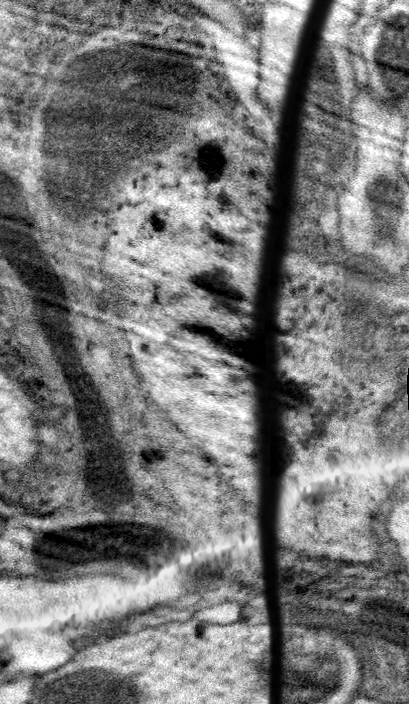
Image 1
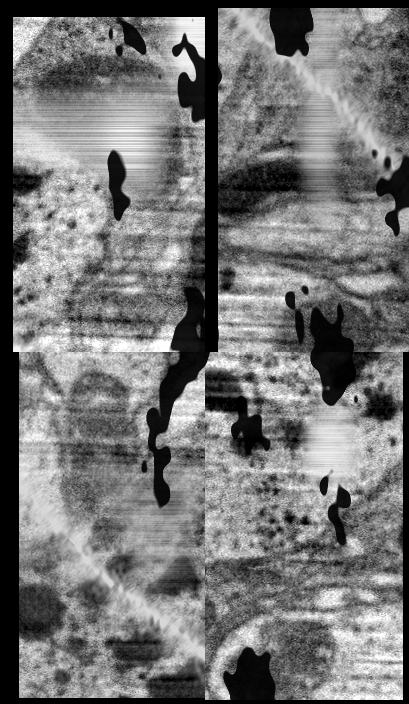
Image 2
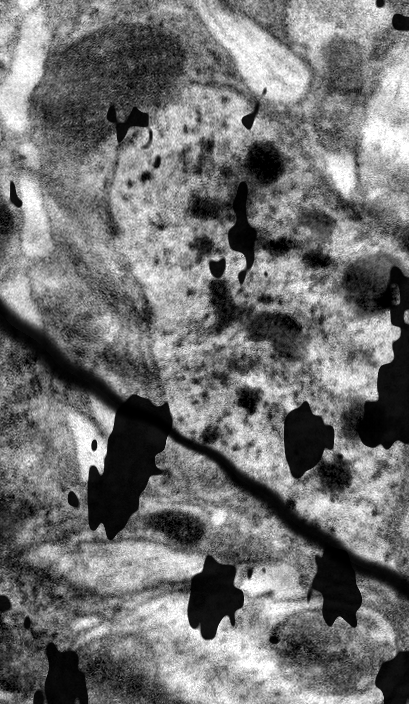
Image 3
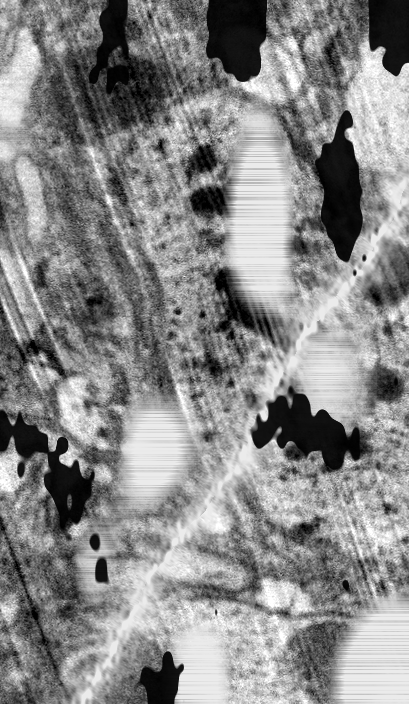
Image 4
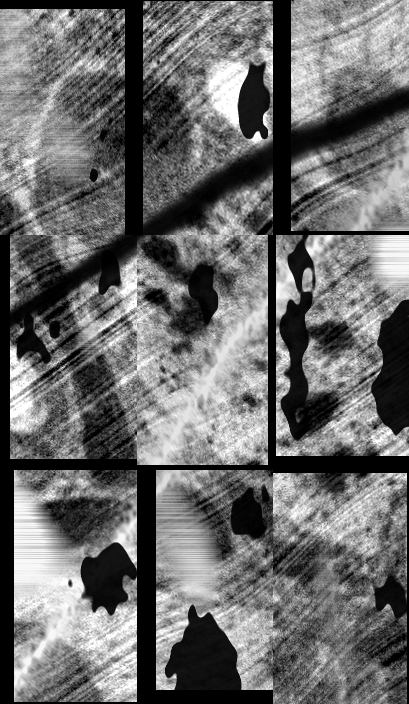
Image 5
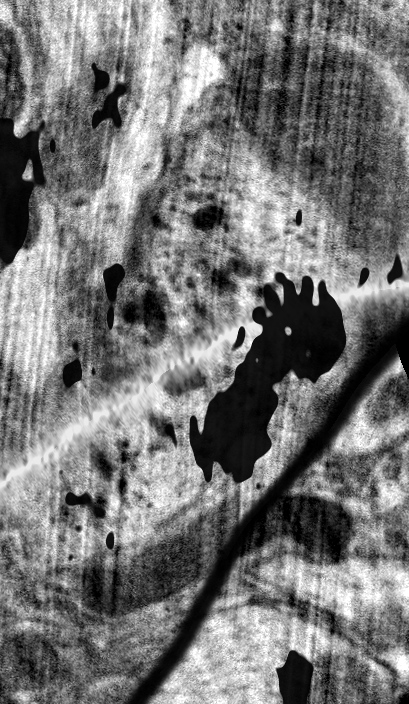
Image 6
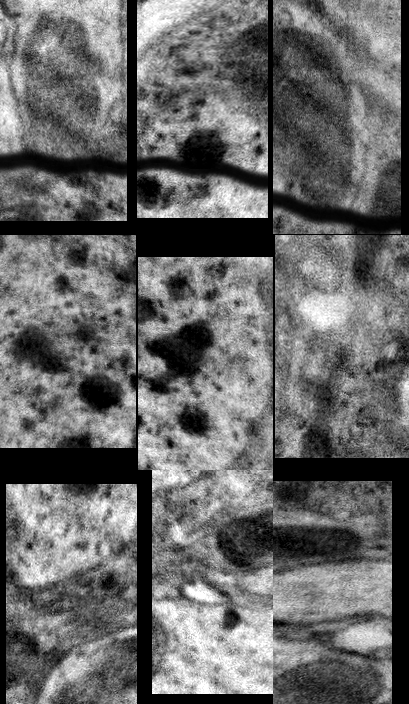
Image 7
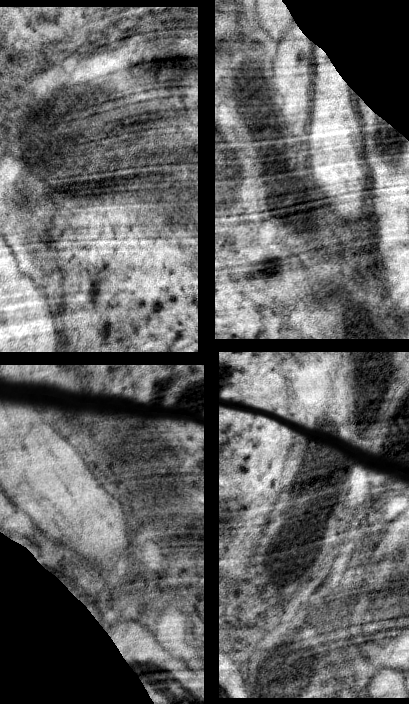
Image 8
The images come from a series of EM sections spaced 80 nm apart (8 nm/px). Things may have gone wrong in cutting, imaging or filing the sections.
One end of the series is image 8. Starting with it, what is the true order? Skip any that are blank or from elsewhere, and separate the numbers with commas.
8, 6, 5, 1, 7, 2, 3, 4

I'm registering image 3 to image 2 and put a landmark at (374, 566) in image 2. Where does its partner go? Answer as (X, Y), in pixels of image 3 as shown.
(230, 558)

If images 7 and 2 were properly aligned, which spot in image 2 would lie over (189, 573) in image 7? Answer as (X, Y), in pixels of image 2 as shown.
(368, 582)

